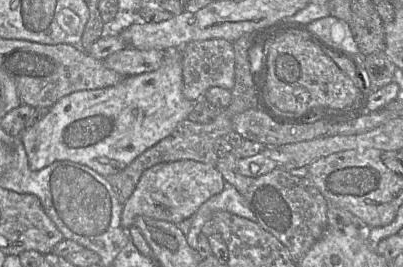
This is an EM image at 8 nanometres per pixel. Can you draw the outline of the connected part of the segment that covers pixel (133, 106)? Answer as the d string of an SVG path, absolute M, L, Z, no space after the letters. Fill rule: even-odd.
M167 49L160 50L165 51L165 58L162 66L153 72L143 73L140 75L132 75L125 77L120 83L109 86L105 88L95 89L95 90L82 90L73 92L59 101L57 101L51 108L48 114L41 119L38 123L30 127L29 129L24 129L20 135L20 139L25 148L28 165L32 171L39 171L45 167L53 164L56 161L71 161L91 168L98 174L106 177L111 174L115 174L124 168L126 168L130 163L132 163L138 156L144 153L149 148L156 145L159 141L169 136L177 124L184 119L187 119L190 112L192 111L196 102L188 100L183 95L183 71L182 71L182 53L177 49Z

